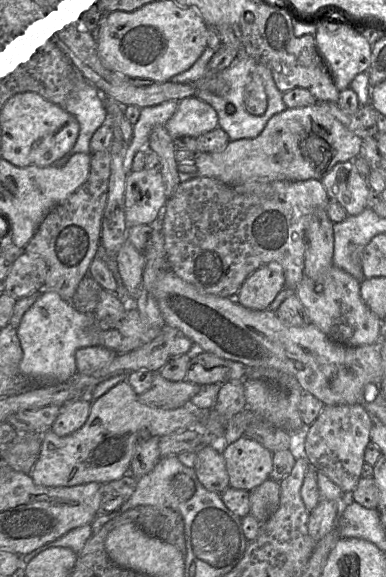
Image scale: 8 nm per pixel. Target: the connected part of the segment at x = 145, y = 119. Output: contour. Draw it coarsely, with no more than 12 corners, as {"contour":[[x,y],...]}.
{"contour":[[179,101],[140,109],[132,125],[123,169],[129,174],[133,157],[149,150],[152,129],[163,126]]}

